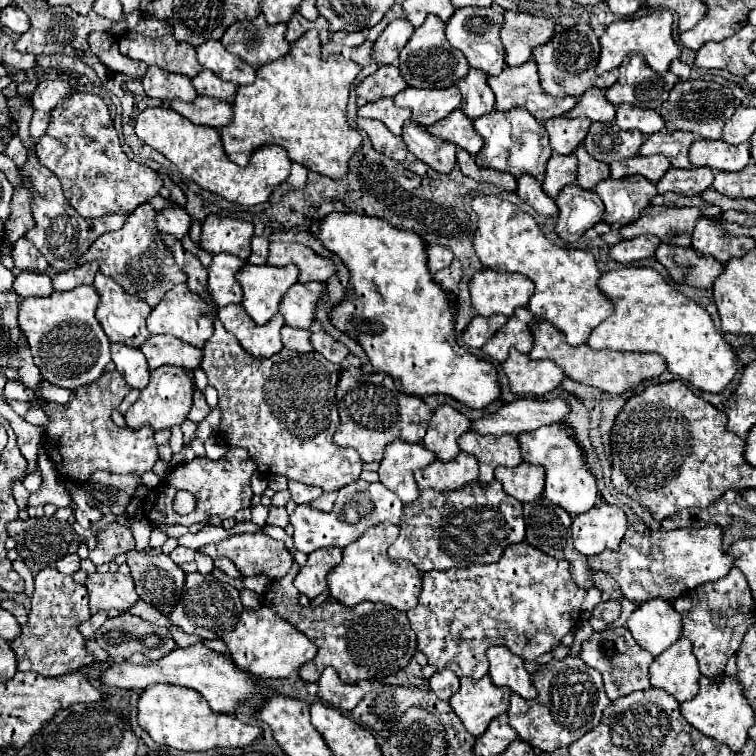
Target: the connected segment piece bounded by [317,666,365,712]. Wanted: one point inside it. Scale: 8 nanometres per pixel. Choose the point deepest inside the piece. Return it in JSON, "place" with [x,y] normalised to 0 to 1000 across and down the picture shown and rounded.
{"place":[439,913]}

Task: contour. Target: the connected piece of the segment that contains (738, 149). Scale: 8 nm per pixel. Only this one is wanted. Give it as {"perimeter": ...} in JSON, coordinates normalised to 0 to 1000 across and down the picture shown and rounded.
{"perimeter":[[[919,185],[911,209],[917,220],[935,220],[943,228],[978,228],[991,217],[991,190],[964,190],[959,185]]]}

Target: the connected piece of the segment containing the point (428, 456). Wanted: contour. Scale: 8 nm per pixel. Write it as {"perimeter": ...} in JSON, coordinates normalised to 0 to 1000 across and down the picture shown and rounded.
{"perimeter":[[[517,585],[509,593],[509,606],[501,616],[504,640],[509,640],[517,651],[522,651],[533,667],[544,667],[554,659],[552,640],[546,635],[549,622],[567,616],[575,611],[575,601],[562,595],[560,587],[538,587],[538,585]]]}

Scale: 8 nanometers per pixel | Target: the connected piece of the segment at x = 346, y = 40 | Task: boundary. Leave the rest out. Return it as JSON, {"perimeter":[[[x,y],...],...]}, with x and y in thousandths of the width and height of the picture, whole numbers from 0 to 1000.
{"perimeter":[[[447,41],[438,44],[438,56],[427,61],[427,74],[435,71],[451,71],[456,77],[463,77],[467,63],[476,61],[483,54],[483,48],[479,42],[456,42]]]}

